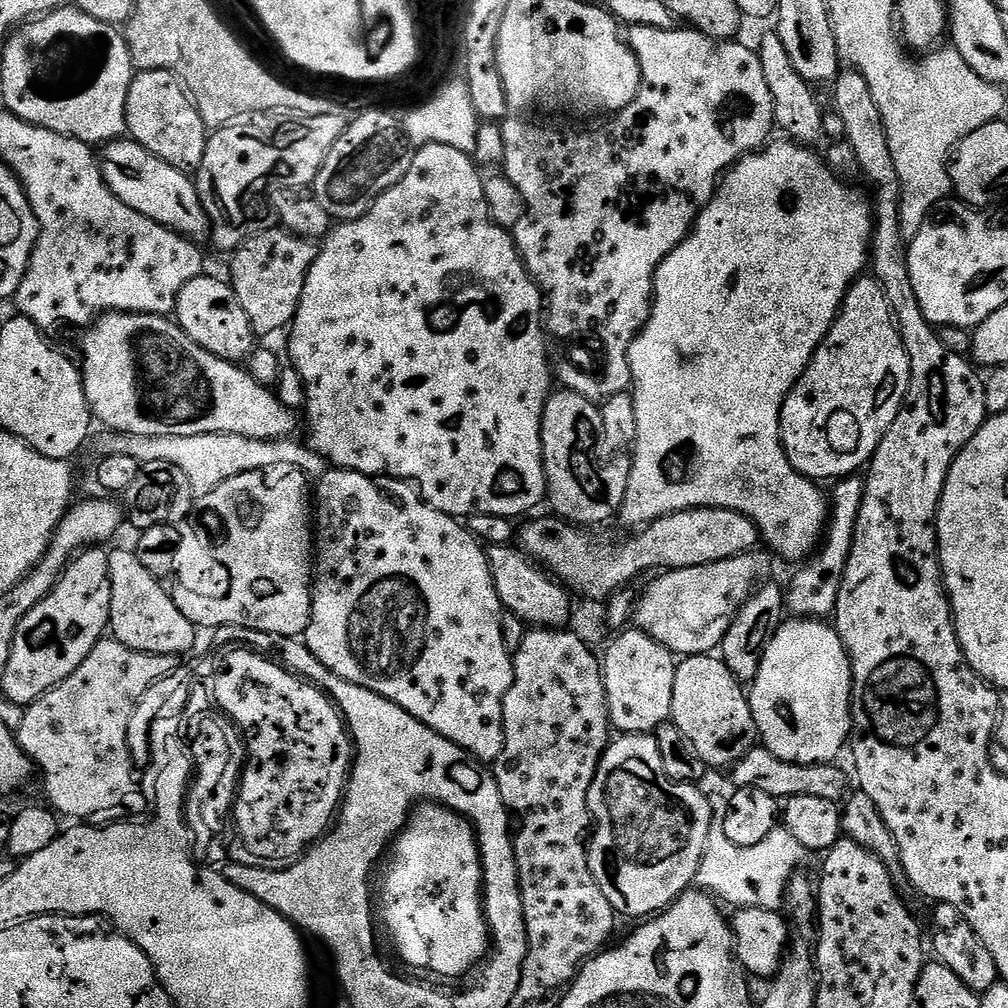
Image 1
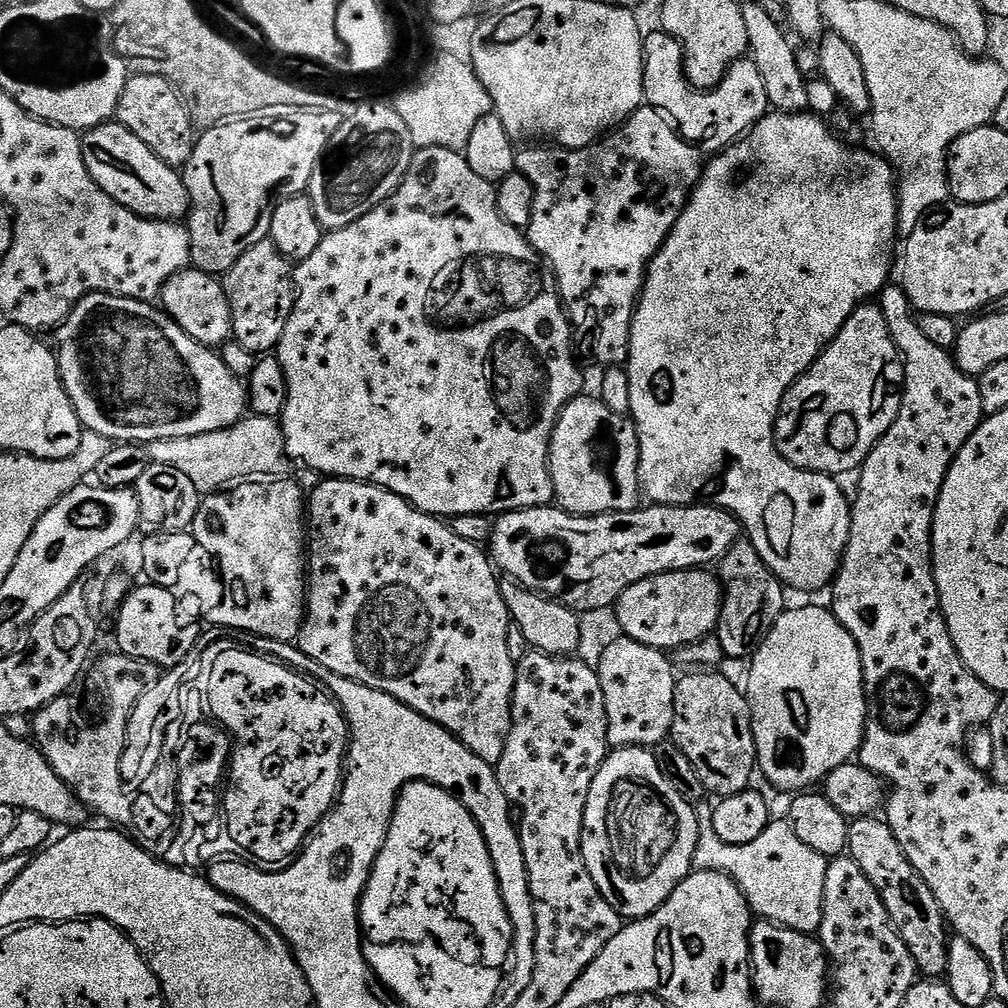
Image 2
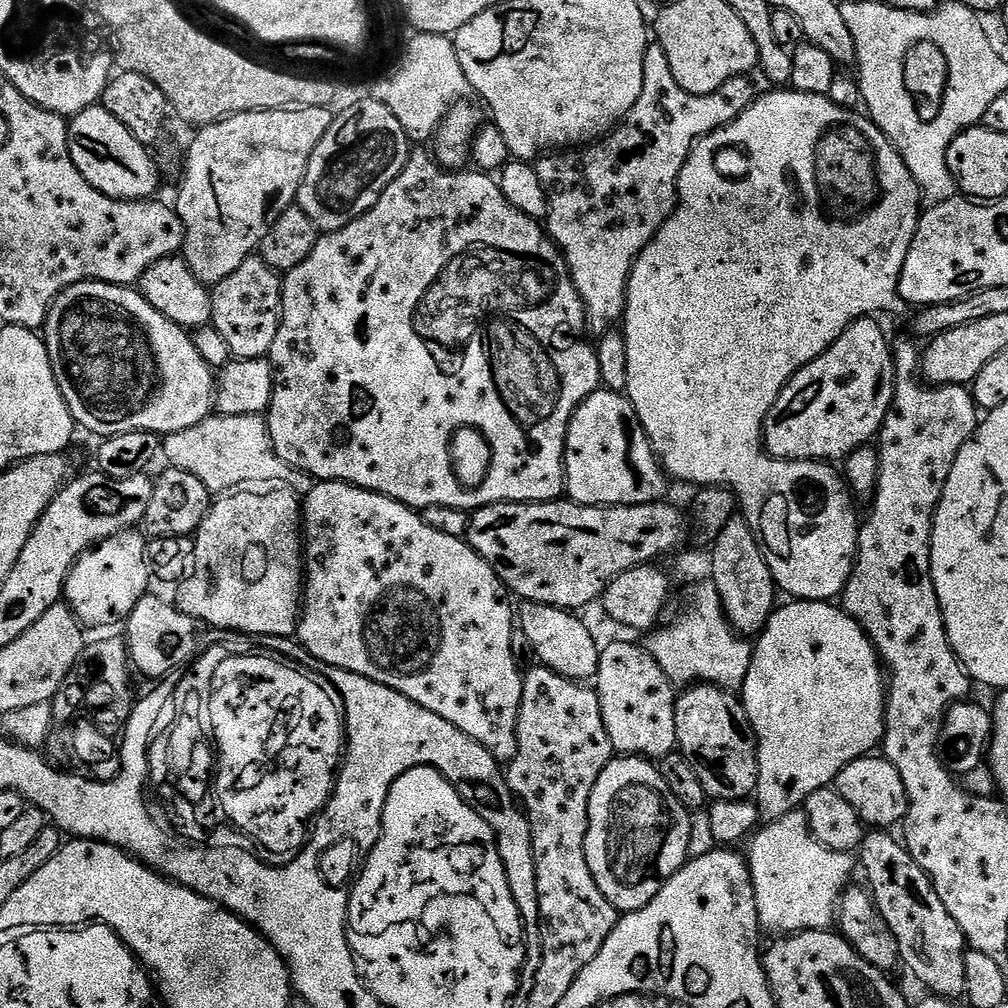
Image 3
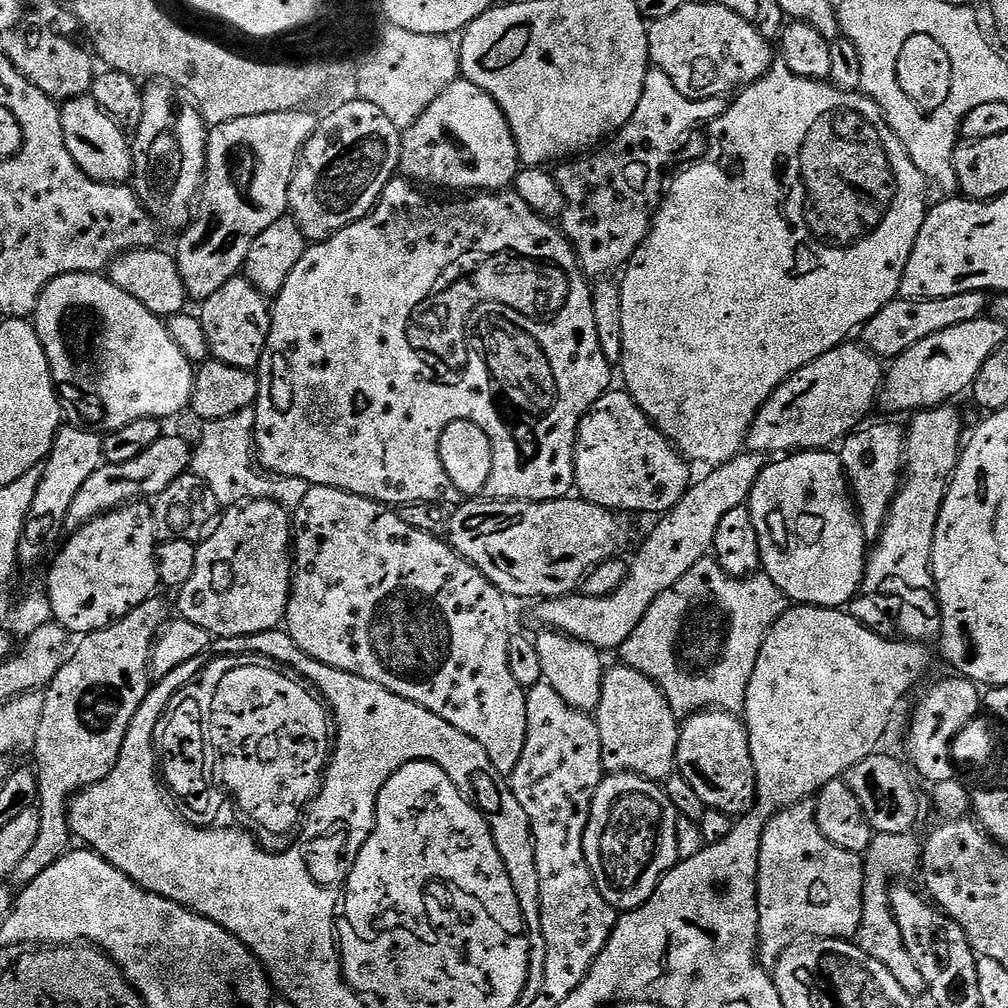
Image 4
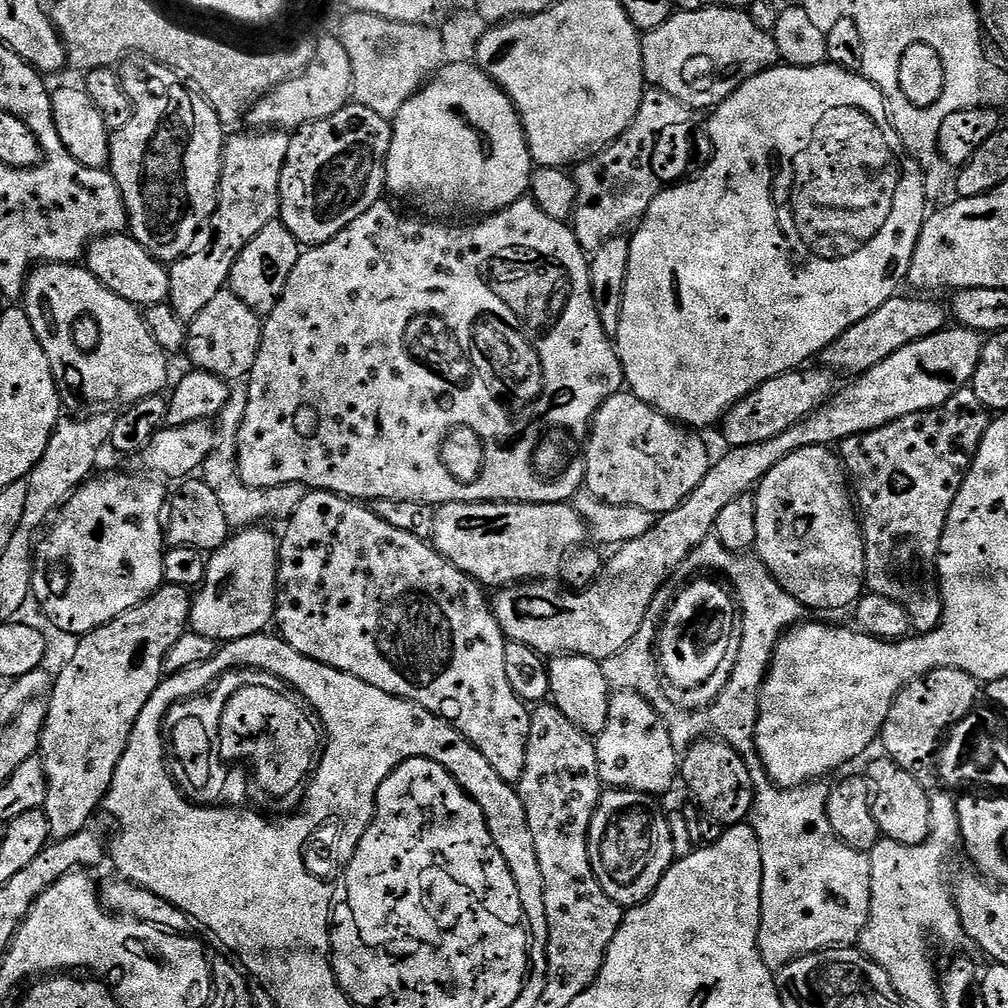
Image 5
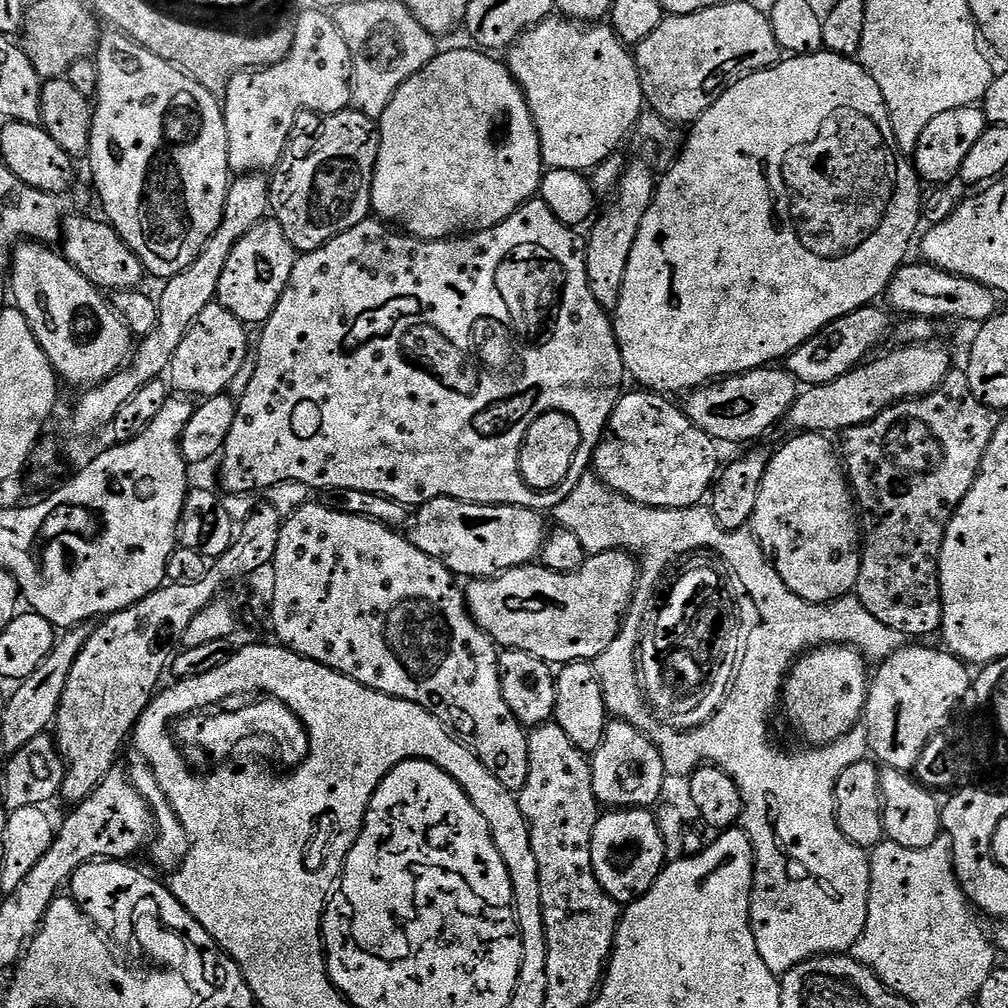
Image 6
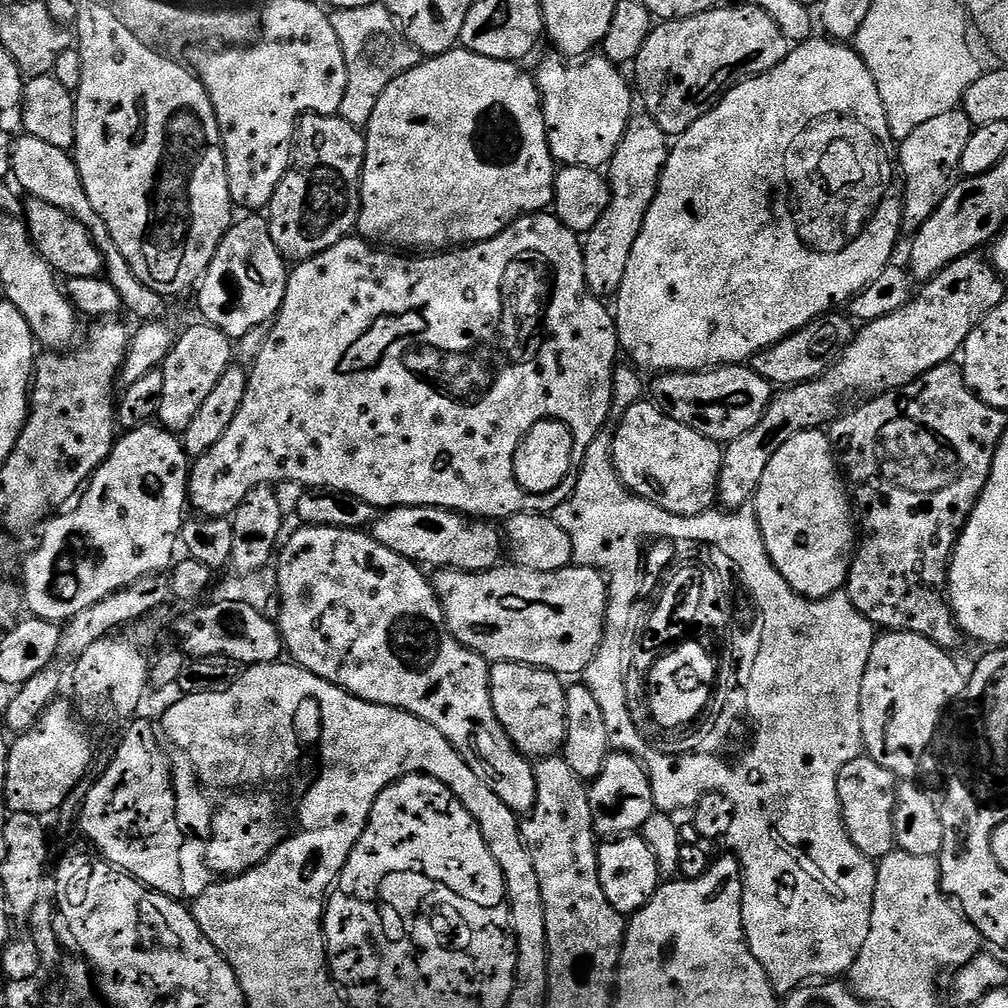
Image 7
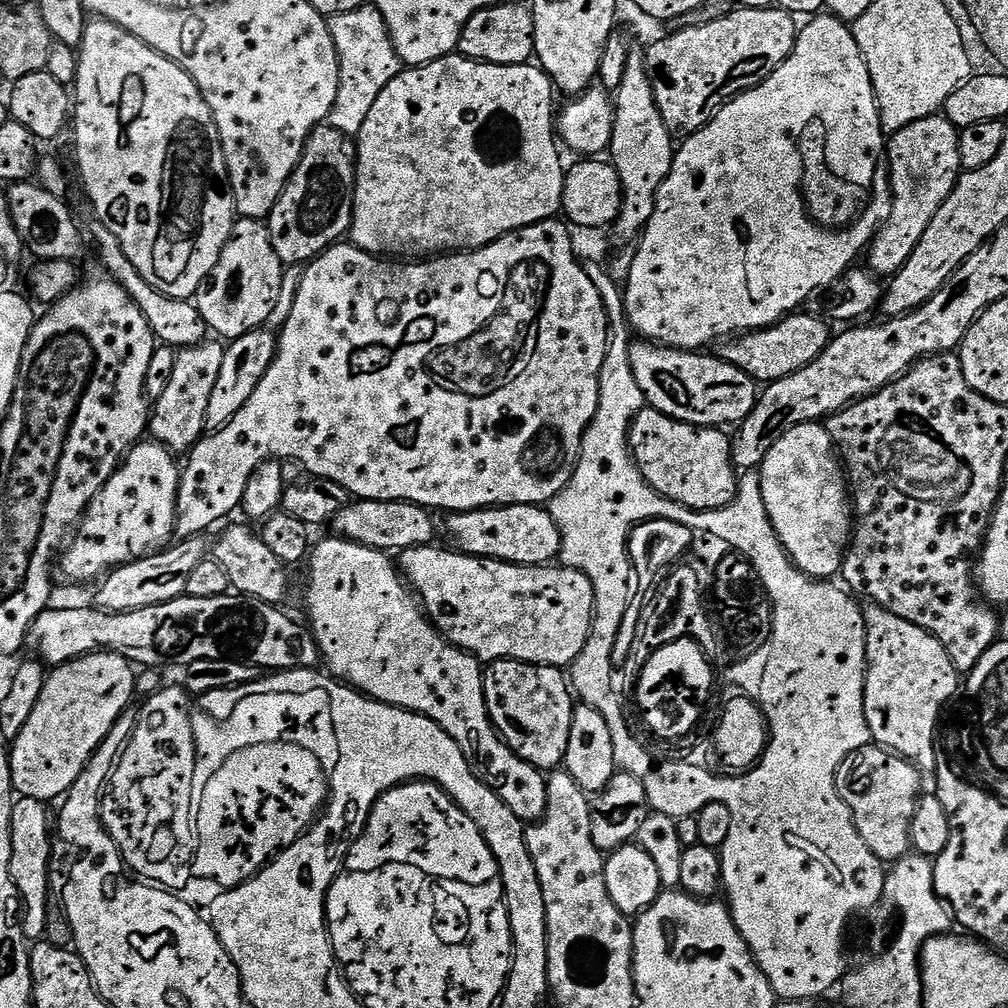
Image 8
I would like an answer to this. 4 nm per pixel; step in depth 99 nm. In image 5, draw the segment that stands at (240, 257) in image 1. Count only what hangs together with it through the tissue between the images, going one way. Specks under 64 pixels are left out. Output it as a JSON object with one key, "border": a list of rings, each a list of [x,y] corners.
{"border":[[[225,290],[214,294],[210,303],[187,325],[186,357],[193,369],[209,372],[229,382],[243,381],[252,373],[264,333],[261,317],[238,294]]]}

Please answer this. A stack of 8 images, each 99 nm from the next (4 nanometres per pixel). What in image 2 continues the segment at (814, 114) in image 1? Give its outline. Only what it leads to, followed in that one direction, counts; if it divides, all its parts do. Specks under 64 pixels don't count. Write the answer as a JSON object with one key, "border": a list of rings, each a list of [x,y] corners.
{"border":[[[760,4],[743,5],[746,18],[746,38],[750,49],[750,59],[758,66],[762,82],[766,86],[766,98],[777,112],[802,112],[807,109],[808,80],[796,61],[796,52],[790,41],[784,37],[780,24]]]}

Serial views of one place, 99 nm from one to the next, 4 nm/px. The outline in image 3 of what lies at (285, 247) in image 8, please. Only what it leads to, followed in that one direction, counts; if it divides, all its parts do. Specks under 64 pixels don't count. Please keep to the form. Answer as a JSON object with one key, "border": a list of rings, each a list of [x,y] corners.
{"border":[[[371,98],[358,102],[358,106],[350,106],[350,110],[339,113],[333,119],[330,130],[326,130],[322,142],[318,142],[300,183],[298,207],[321,233],[337,232],[373,208],[378,198],[382,198],[386,186],[390,186],[390,182],[402,174],[409,155],[410,141],[406,130],[402,130],[402,122],[398,122],[398,118],[394,118],[394,114],[390,114],[382,102]]]}

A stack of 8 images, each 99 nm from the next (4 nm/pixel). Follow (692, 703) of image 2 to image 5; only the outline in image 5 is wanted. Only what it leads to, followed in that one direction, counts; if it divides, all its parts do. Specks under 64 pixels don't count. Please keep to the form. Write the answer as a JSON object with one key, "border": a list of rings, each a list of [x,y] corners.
{"border":[[[705,738],[698,740],[689,746],[682,756],[682,763],[678,768],[682,777],[682,784],[692,791],[691,798],[707,815],[718,818],[718,822],[725,826],[731,826],[747,821],[752,810],[752,799],[756,796],[756,789],[752,786],[748,761],[740,755],[740,752],[719,738]]]}

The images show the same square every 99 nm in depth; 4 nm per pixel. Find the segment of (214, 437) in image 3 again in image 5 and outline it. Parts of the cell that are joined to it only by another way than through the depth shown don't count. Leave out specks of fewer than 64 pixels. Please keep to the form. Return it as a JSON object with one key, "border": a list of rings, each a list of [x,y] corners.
{"border":[[[236,386],[232,388],[232,393],[230,394],[230,398],[226,402],[226,406],[220,411],[218,417],[218,435],[216,437],[216,445],[214,446],[214,450],[212,453],[208,455],[204,460],[204,467],[202,469],[202,479],[206,481],[206,483],[210,486],[210,490],[214,490],[214,495],[218,497],[219,502],[221,502],[222,511],[226,516],[226,522],[228,523],[229,529],[232,530],[243,530],[245,528],[250,528],[256,525],[259,525],[261,522],[268,522],[264,520],[280,520],[279,522],[287,522],[287,520],[292,517],[294,514],[294,510],[298,510],[298,505],[301,504],[302,498],[306,498],[306,494],[308,491],[307,486],[304,484],[283,484],[282,486],[278,486],[277,488],[251,488],[250,486],[246,486],[246,482],[242,480],[240,477],[240,471],[238,470],[238,462],[236,461],[236,435],[238,434],[238,430],[242,426],[242,418],[246,418],[246,402],[248,401],[248,390],[247,387],[244,386]]]}

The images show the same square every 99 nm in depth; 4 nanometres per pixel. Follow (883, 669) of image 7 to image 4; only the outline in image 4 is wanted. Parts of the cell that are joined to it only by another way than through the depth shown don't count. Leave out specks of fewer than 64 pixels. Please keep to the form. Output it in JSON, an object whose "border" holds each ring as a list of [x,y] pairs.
{"border":[[[956,674],[953,680],[940,680],[920,700],[908,728],[908,752],[917,772],[928,786],[957,779],[957,761],[951,750],[956,735],[982,712],[982,692],[971,680]]]}

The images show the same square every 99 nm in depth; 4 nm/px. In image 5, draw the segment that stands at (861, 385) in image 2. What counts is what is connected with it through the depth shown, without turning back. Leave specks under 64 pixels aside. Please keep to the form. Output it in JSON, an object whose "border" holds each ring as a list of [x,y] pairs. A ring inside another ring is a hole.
{"border":[[[804,366],[799,370],[783,372],[781,376],[762,382],[750,394],[746,394],[722,417],[724,436],[731,447],[750,446],[754,442],[766,442],[774,434],[790,430],[802,418],[816,411],[829,396],[833,395],[831,371],[820,366]],[[816,367],[816,368],[812,368]]]}

